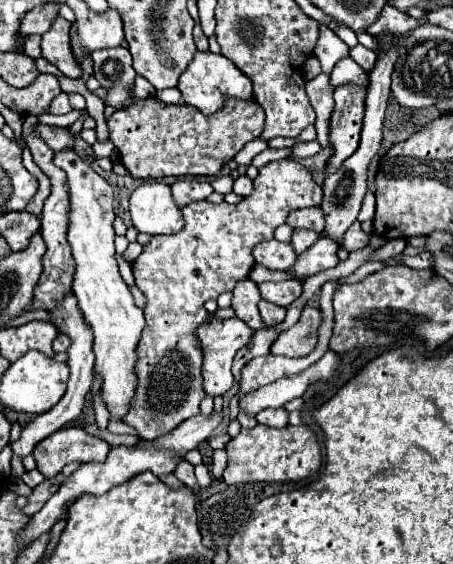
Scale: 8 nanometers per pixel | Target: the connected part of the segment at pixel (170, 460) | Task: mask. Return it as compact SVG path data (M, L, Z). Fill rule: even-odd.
M222 413L216 415L194 415L192 419L186 419L186 423L180 423L180 427L176 427L176 431L164 435L164 439L154 439L154 441L140 441L136 447L112 447L106 461L98 463L84 463L80 469L76 469L62 485L60 489L48 499L48 503L32 517L32 521L26 525L24 531L20 531L20 541L24 545L30 545L34 539L38 539L38 535L46 533L52 529L52 525L60 519L68 519L68 505L72 501L76 501L80 495L84 493L106 493L110 487L116 487L120 483L126 483L128 479L132 479L138 473L150 471L160 475L168 475L174 473L176 463L180 463L184 459L184 455L192 449L196 449L202 441L206 441L214 429L218 427L218 423L222 421Z

